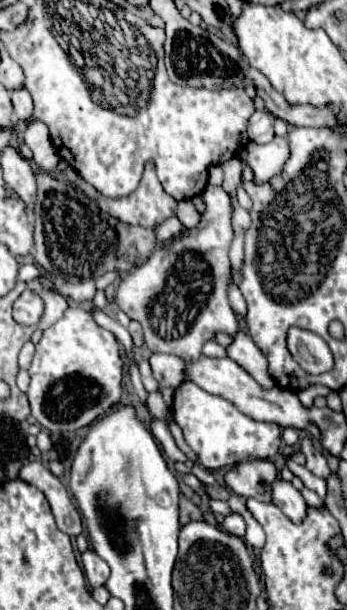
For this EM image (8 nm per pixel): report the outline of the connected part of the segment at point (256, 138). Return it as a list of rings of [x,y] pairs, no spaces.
[[[267,110],[255,112],[249,118],[249,124],[247,124],[249,140],[253,140],[253,142],[271,142],[275,138],[273,120],[275,120],[275,116],[271,112],[267,112]]]

